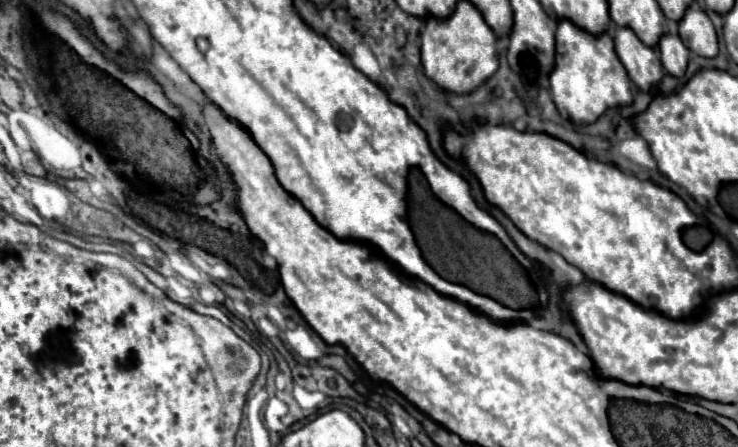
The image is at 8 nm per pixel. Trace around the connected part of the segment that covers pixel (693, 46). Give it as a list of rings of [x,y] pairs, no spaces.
[[[689,7],[679,21],[679,35],[693,53],[701,57],[717,55],[717,33],[705,11]]]

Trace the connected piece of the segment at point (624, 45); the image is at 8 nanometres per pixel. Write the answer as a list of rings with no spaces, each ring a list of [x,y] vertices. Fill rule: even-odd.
[[[619,27],[613,39],[615,39],[615,51],[621,63],[625,65],[631,81],[639,89],[651,91],[665,75],[657,49],[641,43],[641,39],[637,39],[637,35],[629,31],[629,27]]]

